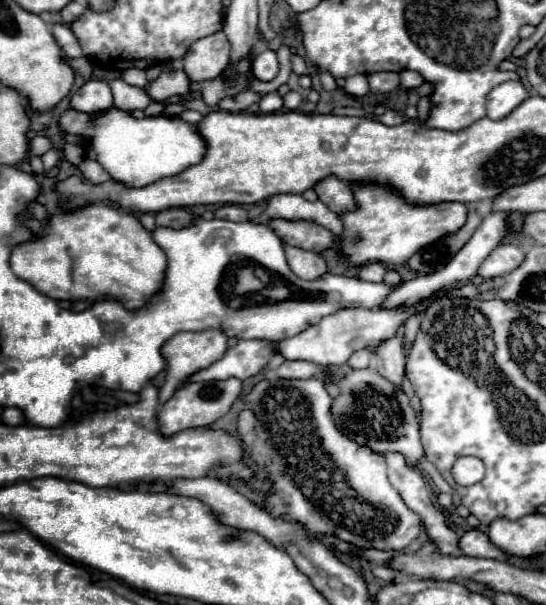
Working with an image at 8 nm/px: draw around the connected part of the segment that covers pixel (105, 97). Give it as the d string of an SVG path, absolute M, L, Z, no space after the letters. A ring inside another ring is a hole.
M87 81L71 97L71 107L89 115L97 111L105 111L111 105L113 105L113 95L105 81Z

